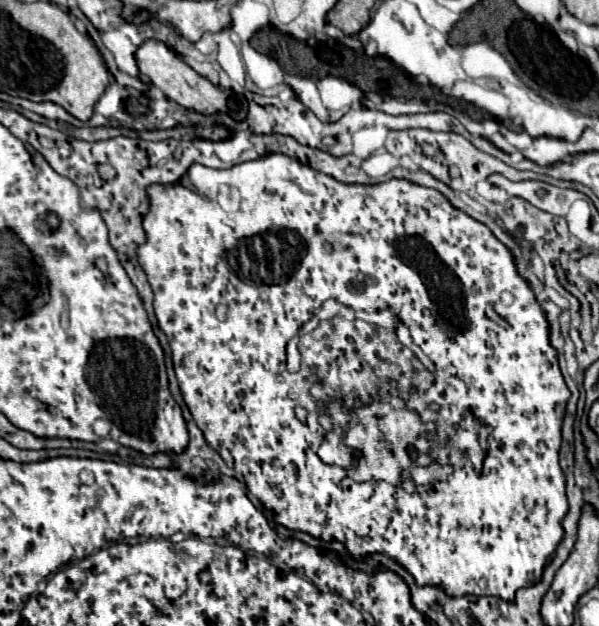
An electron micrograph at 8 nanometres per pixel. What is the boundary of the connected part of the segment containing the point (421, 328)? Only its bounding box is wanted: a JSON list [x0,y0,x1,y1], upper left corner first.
[138,154,570,602]

